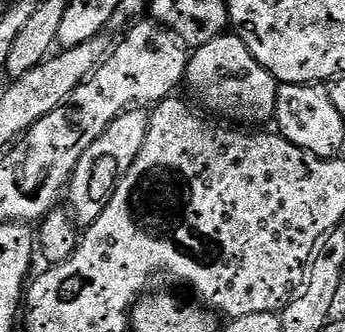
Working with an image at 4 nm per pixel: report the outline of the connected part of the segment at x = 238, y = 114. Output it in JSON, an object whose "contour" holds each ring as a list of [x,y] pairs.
{"contour":[[[234,33],[220,34],[191,54],[187,60],[185,82],[186,85],[191,85],[192,92],[212,110],[212,115],[220,114],[215,115],[220,119],[230,120],[235,124],[270,123],[274,119],[280,83],[251,55],[247,45]]]}

